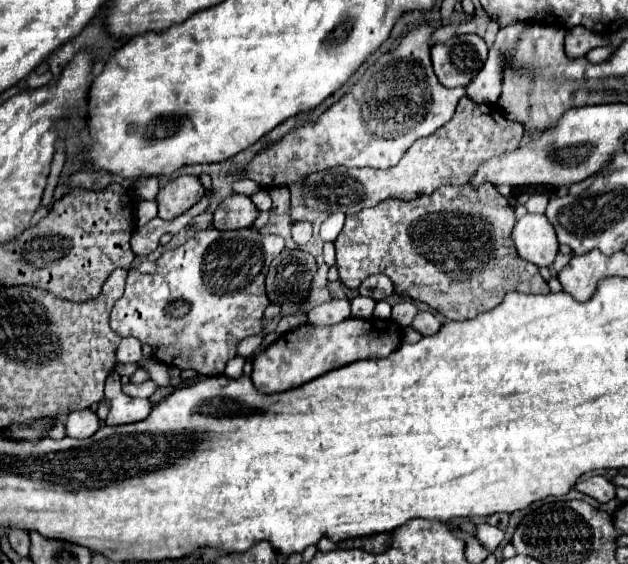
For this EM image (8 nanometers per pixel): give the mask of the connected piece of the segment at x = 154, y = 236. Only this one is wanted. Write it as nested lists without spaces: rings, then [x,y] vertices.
[[[206,190],[206,196],[196,204],[196,208],[192,208],[190,212],[186,212],[184,216],[180,216],[176,220],[163,221],[156,217],[142,226],[142,228],[138,228],[132,234],[132,240],[130,240],[132,252],[136,256],[147,256],[153,252],[159,245],[160,236],[166,233],[176,234],[176,232],[180,232],[194,216],[202,214],[208,208],[208,204],[210,204],[210,196],[212,196],[212,190]]]

